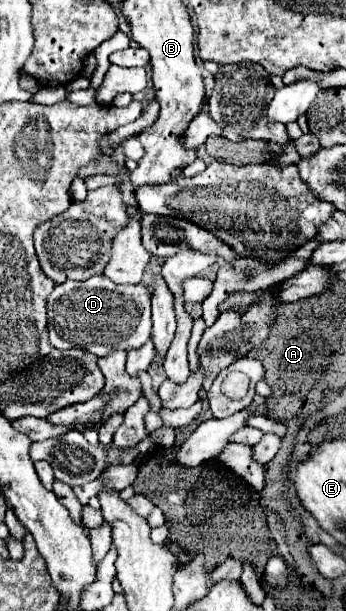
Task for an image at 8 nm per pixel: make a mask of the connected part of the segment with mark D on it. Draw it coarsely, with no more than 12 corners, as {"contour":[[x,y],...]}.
{"contour":[[56,285],[50,343],[98,357],[152,335],[150,289]]}

